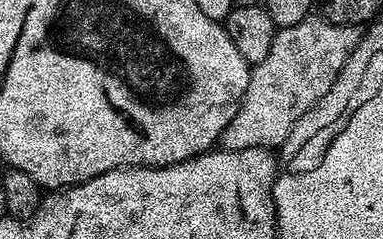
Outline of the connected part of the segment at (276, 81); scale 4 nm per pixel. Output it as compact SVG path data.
M308 18L297 26L276 31L269 54L251 68L249 86L233 122L219 136L222 151L250 148L278 149L289 138L293 126L333 86L349 54L359 44L359 28L330 24L326 18Z

